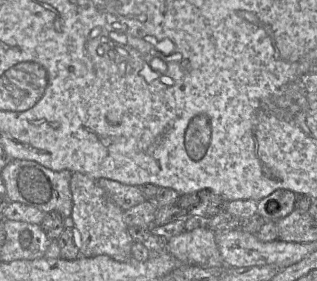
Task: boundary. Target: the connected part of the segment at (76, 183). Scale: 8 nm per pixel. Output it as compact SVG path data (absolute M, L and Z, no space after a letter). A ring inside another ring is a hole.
M74 172L71 175L70 190L72 194L72 213L69 225L78 237L80 255L94 257L108 255L116 261L129 260L133 240L128 232L128 226L123 220L123 210L111 199L95 180Z

